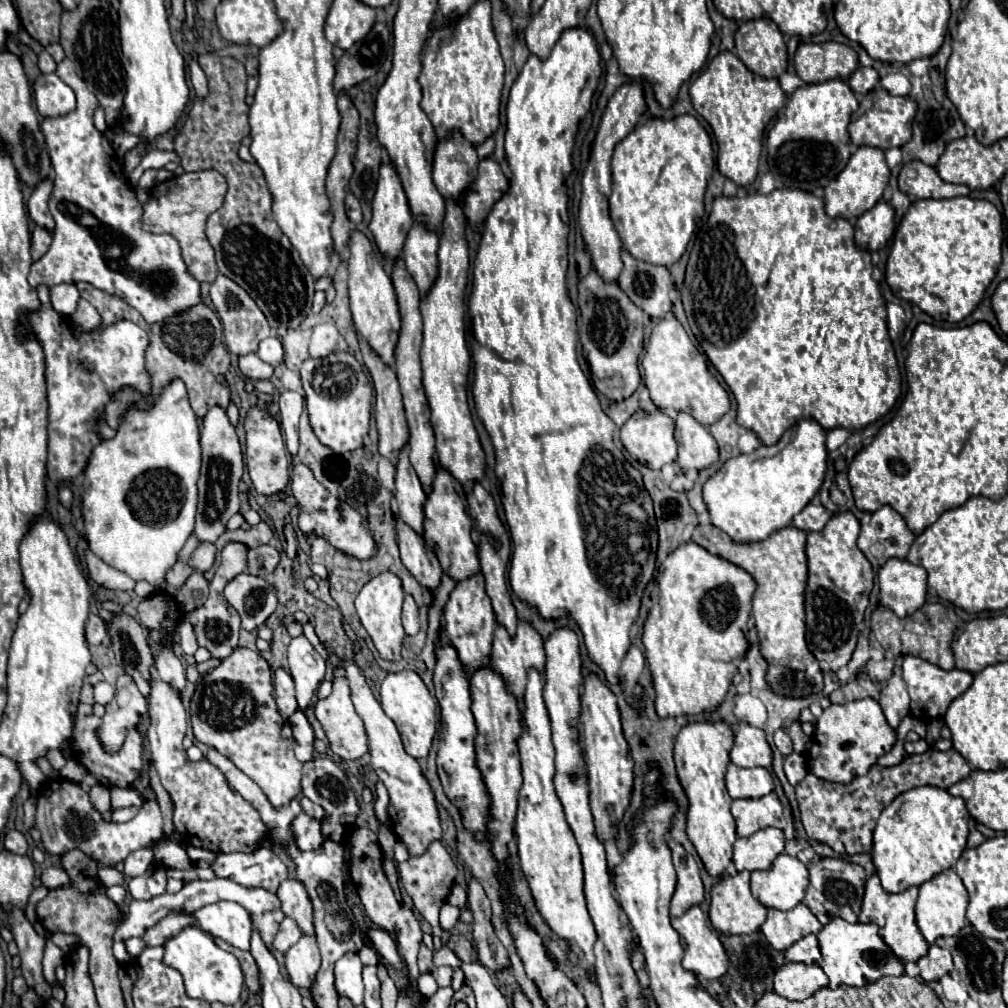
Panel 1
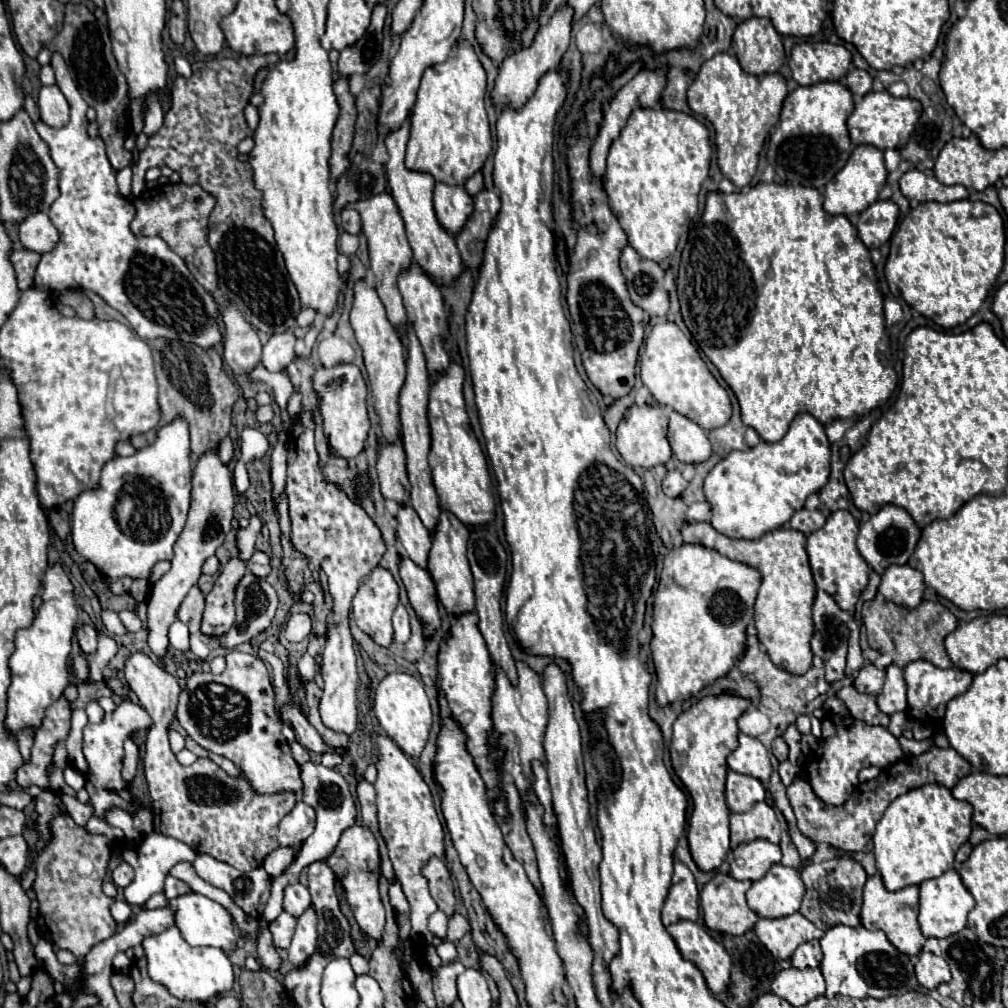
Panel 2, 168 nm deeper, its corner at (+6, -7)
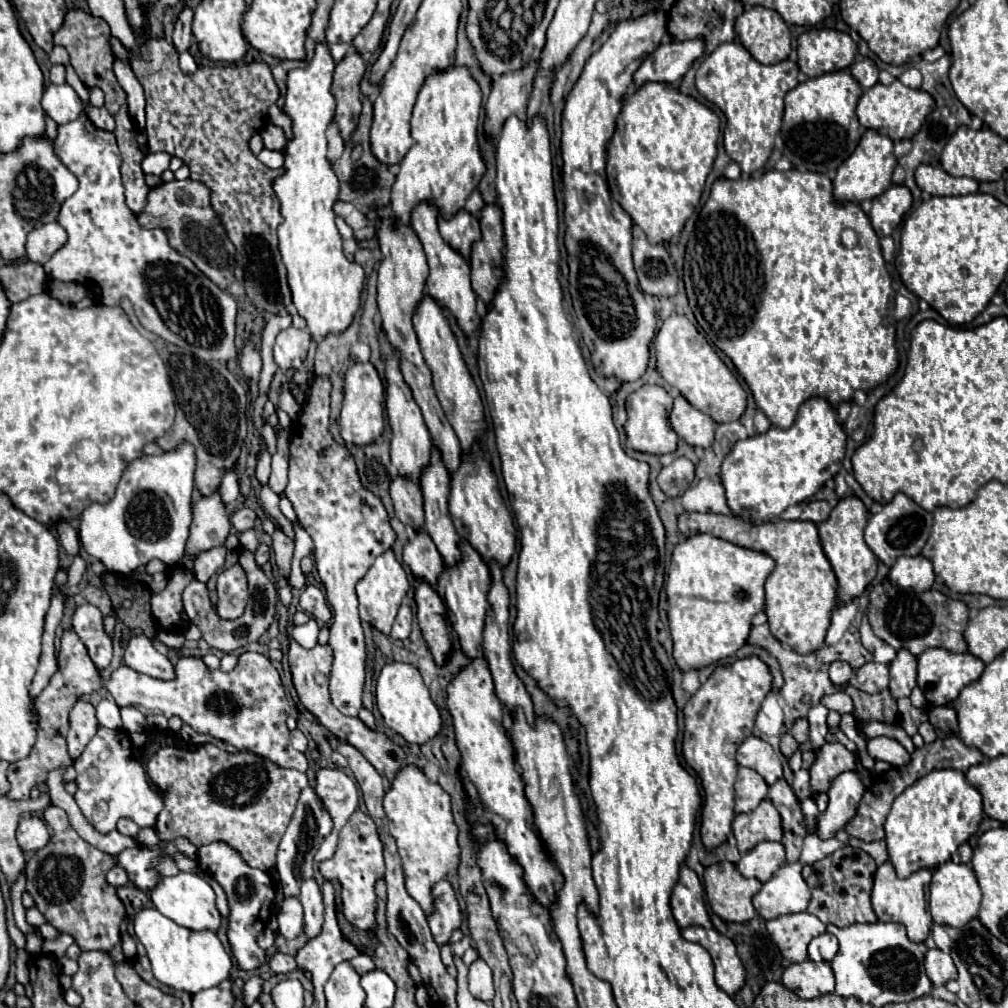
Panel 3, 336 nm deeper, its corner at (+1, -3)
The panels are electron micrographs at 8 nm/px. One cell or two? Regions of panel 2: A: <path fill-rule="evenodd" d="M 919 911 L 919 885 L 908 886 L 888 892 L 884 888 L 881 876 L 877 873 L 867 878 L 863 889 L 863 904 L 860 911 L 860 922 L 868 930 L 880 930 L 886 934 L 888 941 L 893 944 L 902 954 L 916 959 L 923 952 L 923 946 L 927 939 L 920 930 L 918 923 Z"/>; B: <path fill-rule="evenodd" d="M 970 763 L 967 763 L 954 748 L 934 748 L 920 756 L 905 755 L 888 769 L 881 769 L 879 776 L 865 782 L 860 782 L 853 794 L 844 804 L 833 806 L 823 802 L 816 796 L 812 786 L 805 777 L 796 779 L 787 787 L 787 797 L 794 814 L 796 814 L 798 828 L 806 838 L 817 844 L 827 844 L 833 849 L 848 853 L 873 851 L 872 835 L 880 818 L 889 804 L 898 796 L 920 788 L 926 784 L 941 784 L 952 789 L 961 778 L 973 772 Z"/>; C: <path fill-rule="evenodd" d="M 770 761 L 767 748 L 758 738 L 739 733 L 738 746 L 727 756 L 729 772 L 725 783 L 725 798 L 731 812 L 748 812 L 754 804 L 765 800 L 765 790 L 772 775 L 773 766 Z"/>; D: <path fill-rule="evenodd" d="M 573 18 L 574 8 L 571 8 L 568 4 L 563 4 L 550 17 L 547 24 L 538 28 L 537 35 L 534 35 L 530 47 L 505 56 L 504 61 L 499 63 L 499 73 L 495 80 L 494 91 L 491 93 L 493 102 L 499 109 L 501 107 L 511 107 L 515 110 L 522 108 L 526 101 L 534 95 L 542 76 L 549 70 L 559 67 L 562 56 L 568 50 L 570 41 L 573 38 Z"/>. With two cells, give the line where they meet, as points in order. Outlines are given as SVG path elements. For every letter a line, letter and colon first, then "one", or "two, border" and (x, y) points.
A: one
B: one
C: two, border (729, 770), (732, 769), (751, 775), (765, 788)
D: one

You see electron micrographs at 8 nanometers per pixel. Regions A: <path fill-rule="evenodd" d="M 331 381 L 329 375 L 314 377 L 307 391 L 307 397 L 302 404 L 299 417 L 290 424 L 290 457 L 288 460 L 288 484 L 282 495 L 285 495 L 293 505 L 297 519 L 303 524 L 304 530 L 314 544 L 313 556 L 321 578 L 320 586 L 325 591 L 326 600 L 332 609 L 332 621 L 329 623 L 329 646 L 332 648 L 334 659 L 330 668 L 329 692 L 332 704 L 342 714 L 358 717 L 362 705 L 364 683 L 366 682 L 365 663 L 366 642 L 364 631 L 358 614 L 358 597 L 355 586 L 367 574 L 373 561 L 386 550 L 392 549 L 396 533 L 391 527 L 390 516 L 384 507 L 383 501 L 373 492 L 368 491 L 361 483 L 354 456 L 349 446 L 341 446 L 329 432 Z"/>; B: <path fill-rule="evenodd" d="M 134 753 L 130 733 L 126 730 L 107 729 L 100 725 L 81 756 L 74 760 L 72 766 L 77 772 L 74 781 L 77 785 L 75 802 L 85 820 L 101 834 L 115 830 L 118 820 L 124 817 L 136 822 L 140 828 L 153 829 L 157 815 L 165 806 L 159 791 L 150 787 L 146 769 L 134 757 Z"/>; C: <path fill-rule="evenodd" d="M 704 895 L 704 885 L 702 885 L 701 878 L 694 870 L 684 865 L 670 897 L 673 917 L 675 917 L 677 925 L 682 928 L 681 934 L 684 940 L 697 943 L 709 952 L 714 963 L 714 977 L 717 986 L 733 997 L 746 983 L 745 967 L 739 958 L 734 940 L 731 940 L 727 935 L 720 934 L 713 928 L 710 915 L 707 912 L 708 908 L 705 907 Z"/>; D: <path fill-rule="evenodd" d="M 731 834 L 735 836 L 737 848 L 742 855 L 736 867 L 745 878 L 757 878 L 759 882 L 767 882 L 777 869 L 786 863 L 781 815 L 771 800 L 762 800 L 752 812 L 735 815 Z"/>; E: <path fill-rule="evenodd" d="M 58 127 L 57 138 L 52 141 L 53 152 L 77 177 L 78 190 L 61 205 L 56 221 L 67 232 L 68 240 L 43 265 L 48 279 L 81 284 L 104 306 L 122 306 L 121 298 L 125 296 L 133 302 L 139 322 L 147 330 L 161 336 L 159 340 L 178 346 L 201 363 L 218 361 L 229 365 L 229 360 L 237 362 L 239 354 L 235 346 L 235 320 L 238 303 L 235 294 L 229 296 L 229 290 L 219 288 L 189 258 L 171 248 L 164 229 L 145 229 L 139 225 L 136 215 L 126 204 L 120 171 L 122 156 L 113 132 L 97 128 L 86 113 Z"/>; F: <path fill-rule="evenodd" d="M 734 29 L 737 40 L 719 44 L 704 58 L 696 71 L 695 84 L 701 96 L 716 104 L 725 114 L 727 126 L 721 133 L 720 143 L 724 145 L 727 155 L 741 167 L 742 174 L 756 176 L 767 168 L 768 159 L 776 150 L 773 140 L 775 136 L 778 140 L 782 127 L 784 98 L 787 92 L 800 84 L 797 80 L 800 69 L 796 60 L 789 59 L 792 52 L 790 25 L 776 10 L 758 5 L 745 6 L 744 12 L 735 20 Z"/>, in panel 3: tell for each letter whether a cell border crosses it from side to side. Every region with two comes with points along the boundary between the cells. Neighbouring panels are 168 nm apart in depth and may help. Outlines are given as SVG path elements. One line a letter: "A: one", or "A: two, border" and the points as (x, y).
A: one
B: one
C: two, border (713, 928), (701, 925), (688, 925), (682, 929)
D: two, border (781, 843), (769, 840), (760, 841), (742, 855)
E: one
F: two, border (737, 40), (761, 63), (775, 63), (788, 57)

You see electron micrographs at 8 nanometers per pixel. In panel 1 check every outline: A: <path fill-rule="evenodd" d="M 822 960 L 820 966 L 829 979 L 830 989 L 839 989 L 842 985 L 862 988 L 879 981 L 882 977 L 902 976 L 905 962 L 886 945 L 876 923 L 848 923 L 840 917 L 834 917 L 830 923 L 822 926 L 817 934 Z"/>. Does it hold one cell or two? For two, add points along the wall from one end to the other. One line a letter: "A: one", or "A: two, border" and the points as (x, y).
A: one

